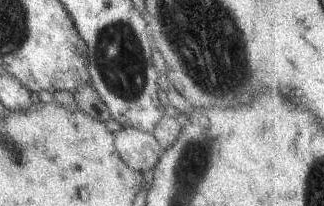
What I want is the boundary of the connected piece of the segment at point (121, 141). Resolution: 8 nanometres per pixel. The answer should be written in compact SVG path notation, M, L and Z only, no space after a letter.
M120 128L113 133L112 138L121 161L136 172L149 171L162 152L150 131Z

